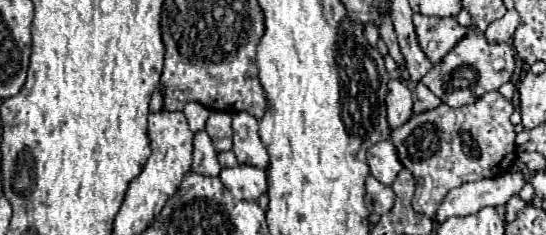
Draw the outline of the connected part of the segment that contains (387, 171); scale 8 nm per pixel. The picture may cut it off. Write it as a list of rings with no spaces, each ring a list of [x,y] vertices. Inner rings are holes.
[[[388,140],[374,144],[366,152],[366,156],[368,156],[366,162],[368,162],[370,174],[386,186],[390,186],[396,180],[398,172],[402,170],[402,164],[398,162],[398,156],[396,156],[396,148]]]

